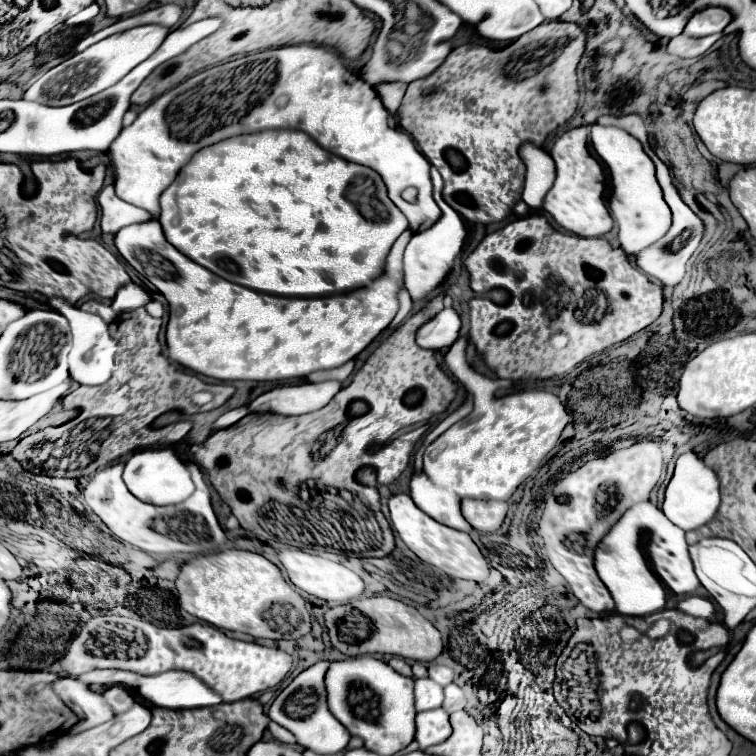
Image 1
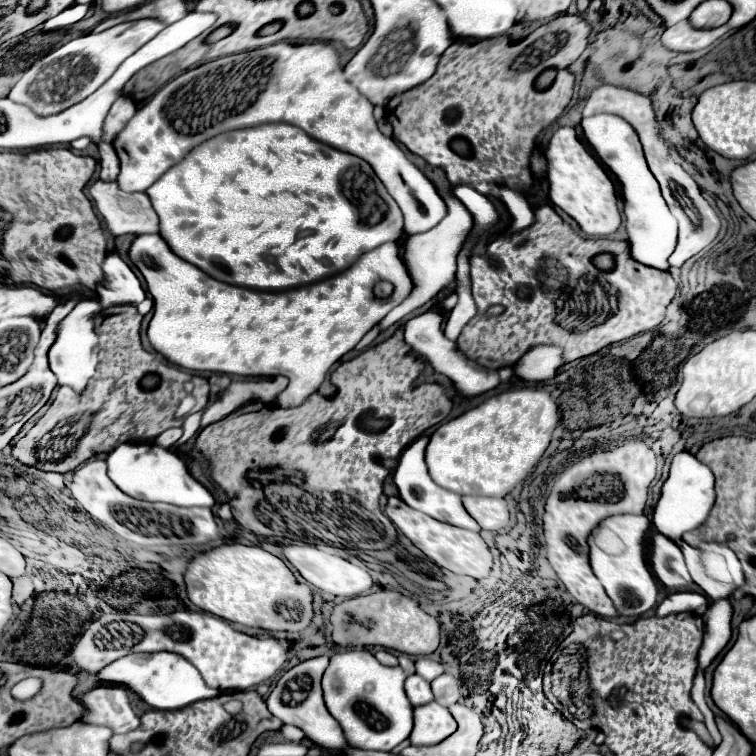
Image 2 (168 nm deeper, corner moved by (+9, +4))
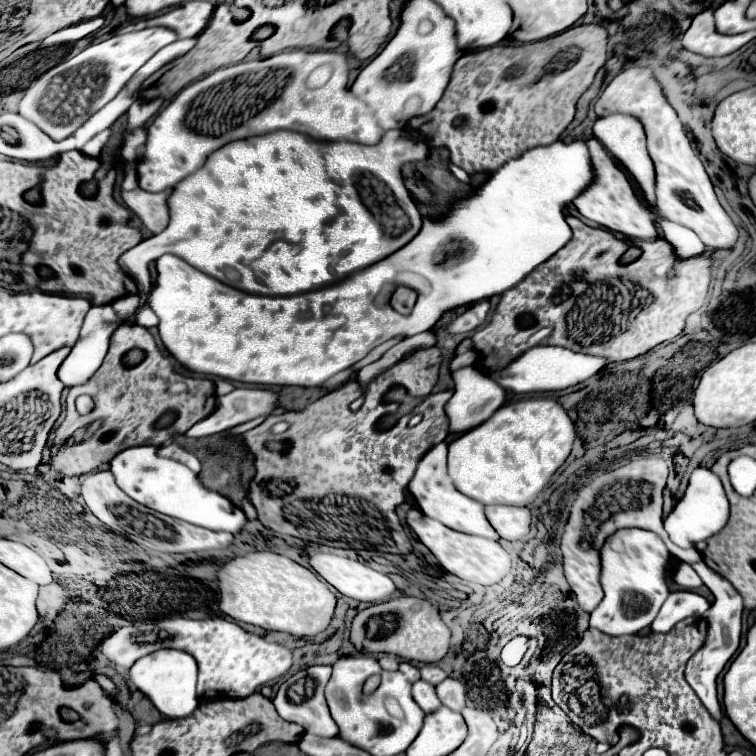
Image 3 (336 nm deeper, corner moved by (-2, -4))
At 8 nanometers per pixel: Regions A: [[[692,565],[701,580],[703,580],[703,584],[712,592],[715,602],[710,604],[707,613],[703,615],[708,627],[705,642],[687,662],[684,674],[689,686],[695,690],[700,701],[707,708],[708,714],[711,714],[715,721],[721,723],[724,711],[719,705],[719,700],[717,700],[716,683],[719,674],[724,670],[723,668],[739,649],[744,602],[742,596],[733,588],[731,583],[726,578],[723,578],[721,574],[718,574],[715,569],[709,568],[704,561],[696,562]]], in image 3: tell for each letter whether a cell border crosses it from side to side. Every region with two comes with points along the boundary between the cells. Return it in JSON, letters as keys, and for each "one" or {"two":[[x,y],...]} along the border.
{"A":"one"}

